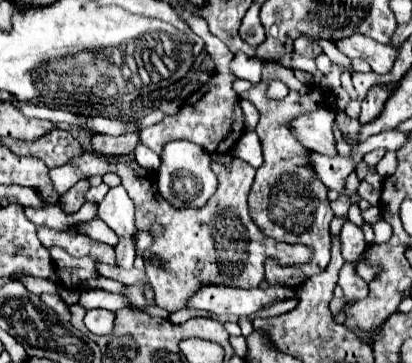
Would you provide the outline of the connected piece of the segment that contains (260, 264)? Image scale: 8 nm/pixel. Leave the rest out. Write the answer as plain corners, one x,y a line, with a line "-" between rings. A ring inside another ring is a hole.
82,152
82,156
72,158
68,164
52,168
50,178
58,194
68,192
76,182
94,174
104,176
106,172
114,172
122,178
122,186
128,190
130,198
136,204
136,232
132,234
134,248
136,236
140,232
148,232
152,236
152,246
142,252
146,276
156,292
156,304
172,314
184,308
188,298
202,286
258,288
258,284
264,280
264,264
268,258
274,258
280,266
308,264
312,258
312,254
306,252
304,244
292,246
284,242
274,242
266,238
258,230
258,226
254,226
248,214
246,196
254,182
256,170
248,162
234,158
228,166
222,166
220,162
212,160
210,168
218,178
218,190
206,206
196,210
176,210
174,206
170,206
170,202
166,202
158,194
156,174
152,170
138,166
136,162
120,158
116,160
100,156
96,152
-
152,224
160,224
162,234
152,234
-
152,258
158,258
160,264
152,264

